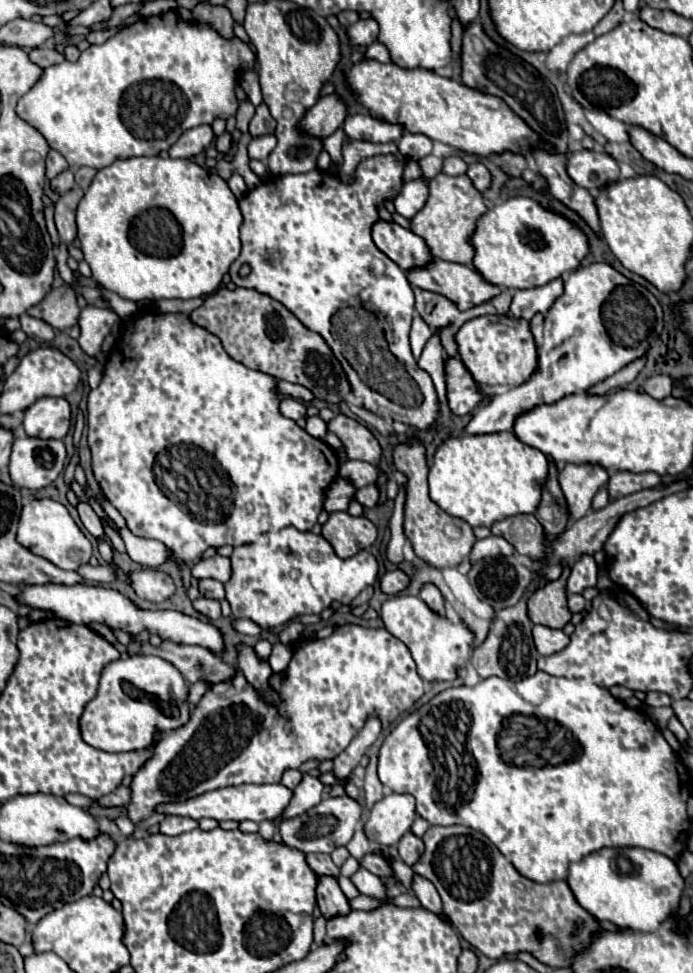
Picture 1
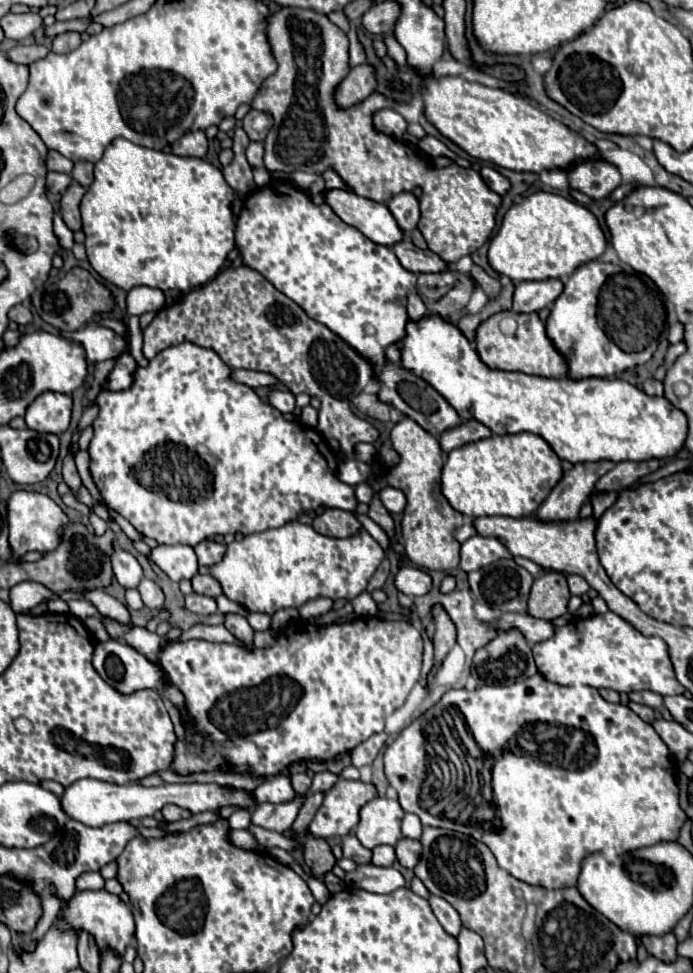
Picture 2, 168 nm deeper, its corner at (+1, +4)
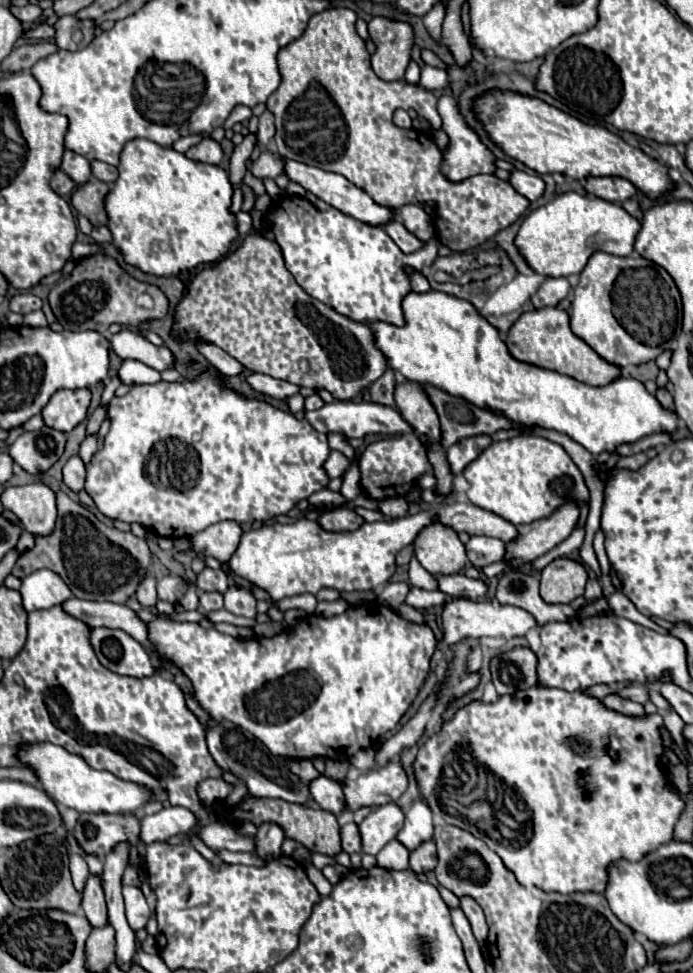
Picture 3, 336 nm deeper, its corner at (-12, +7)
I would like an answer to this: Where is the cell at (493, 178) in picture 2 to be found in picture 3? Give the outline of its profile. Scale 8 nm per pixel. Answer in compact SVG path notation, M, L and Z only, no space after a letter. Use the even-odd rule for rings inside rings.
M520 170L510 172L510 184L518 194L528 198L530 202L538 200L544 192L544 180L540 176L532 176L532 174L526 174Z

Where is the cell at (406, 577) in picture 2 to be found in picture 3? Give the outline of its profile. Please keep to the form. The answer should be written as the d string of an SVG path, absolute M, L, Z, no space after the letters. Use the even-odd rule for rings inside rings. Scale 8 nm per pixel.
M450 574L450 576L436 576L438 590L452 598L470 598L480 600L486 594L486 584L482 580L466 578L464 574Z

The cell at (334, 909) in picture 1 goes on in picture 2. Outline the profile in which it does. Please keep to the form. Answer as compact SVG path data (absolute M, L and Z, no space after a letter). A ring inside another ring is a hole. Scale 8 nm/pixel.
M305 835L305 863L309 865L315 877L323 877L323 873L331 871L335 865L335 857L331 853L331 845L327 839L317 839L313 835Z

